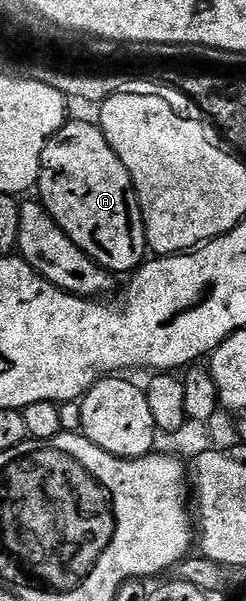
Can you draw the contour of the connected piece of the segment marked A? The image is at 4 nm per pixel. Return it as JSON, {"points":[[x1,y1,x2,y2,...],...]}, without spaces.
{"points":[[68,121,47,142,45,153,41,153,38,191,53,221,106,271,131,273,144,262,149,248,135,186,125,165,105,141,103,130,94,122]]}

